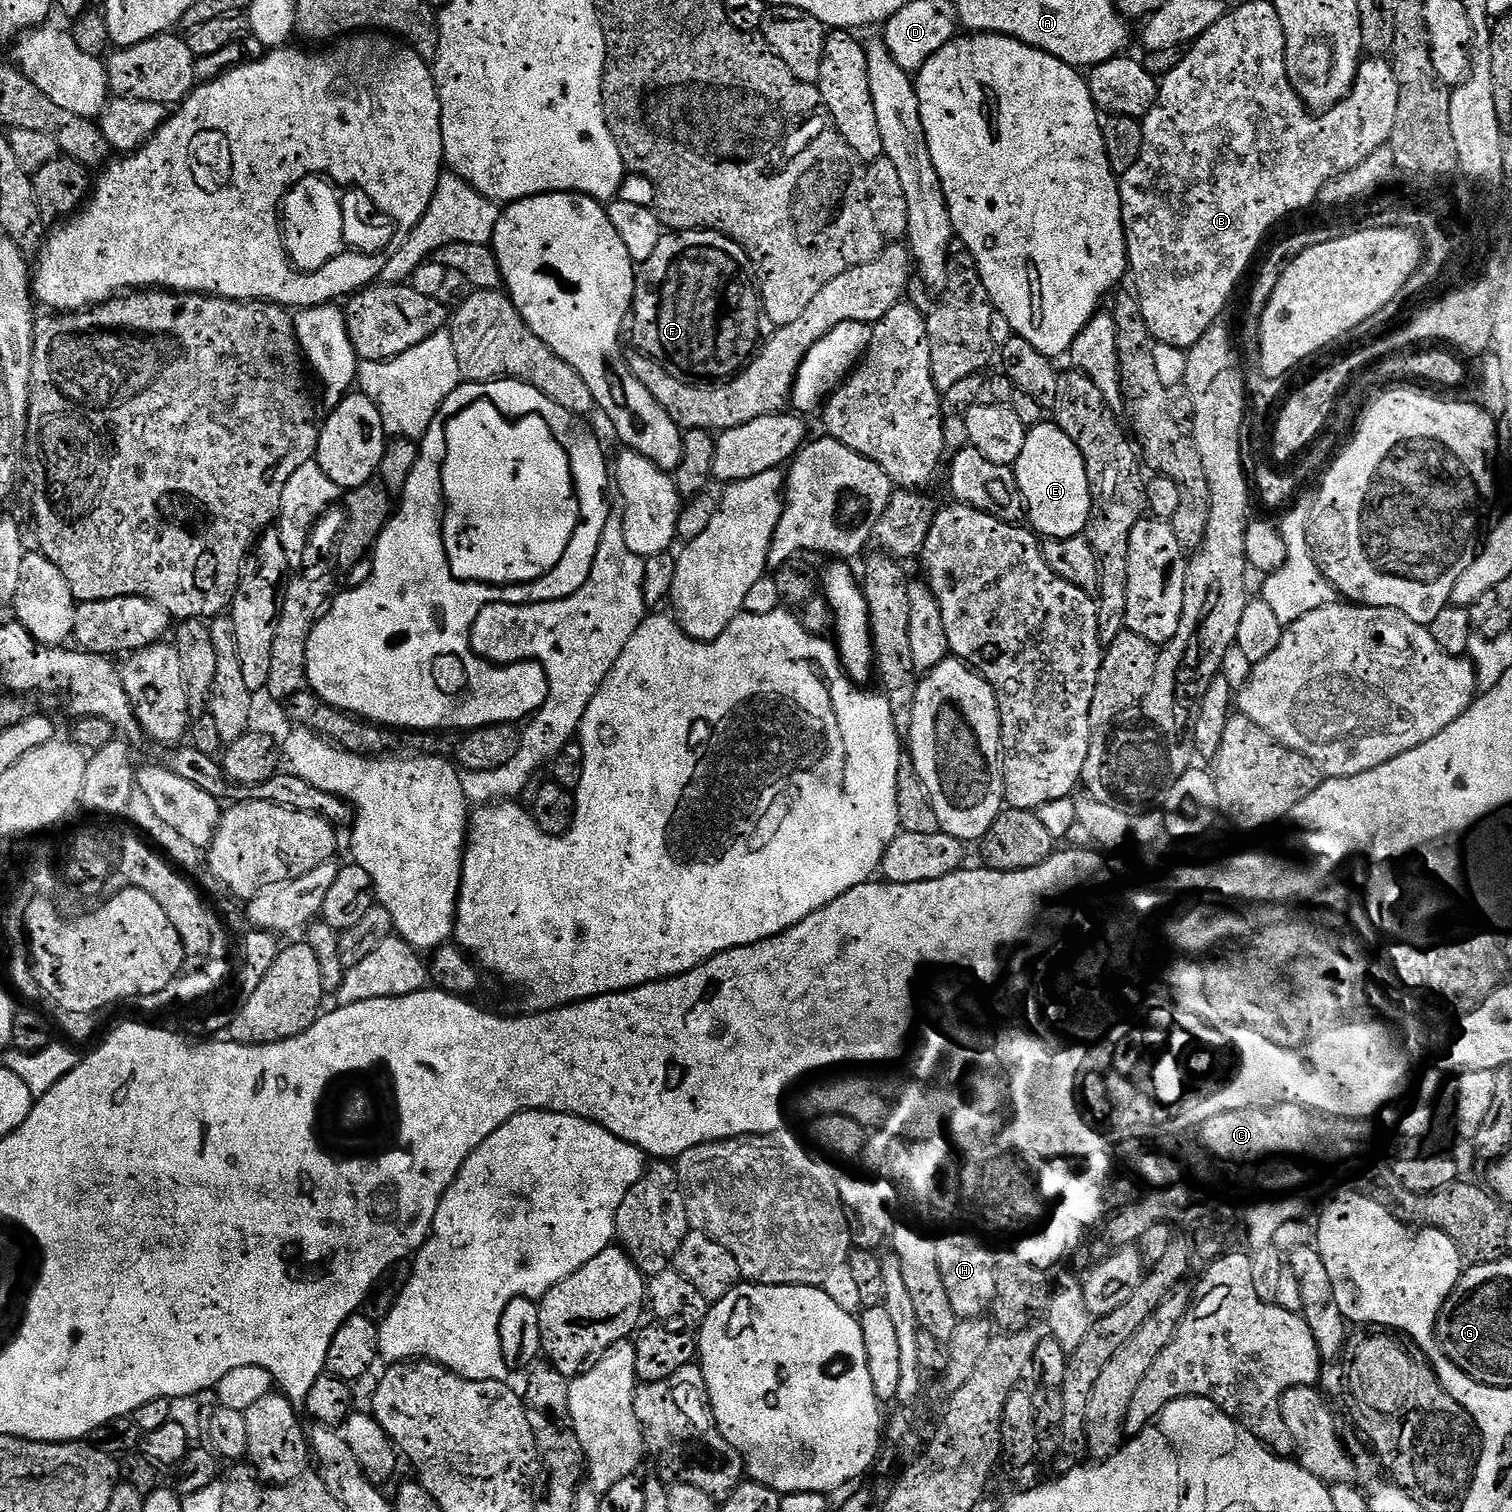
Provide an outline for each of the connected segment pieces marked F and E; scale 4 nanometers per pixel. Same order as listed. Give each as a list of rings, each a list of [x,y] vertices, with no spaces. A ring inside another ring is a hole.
[[[672,230],[661,235],[654,254],[639,265],[636,274],[630,328],[632,324],[632,340],[640,347],[637,349],[681,377],[696,382],[716,382],[741,371],[749,357],[757,351],[761,339],[762,300],[749,268],[750,261],[742,246],[720,232]]]
[[[1041,422],[1027,429],[1022,454],[1014,465],[1026,520],[1041,537],[1070,538],[1083,533],[1092,509],[1086,466],[1078,446],[1054,422]]]

